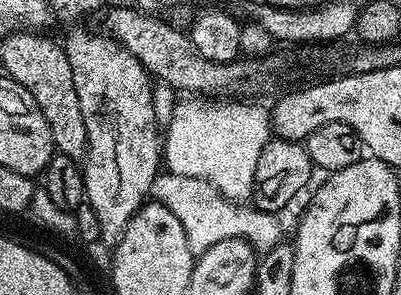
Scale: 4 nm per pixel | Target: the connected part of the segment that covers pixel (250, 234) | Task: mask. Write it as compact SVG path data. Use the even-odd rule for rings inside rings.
M163 171L152 183L150 196L169 207L169 211L181 219L181 227L185 227L185 239L189 239L192 254L200 255L221 240L239 237L250 242L256 251L266 251L280 244L282 237L279 236L283 229L279 226L280 218L276 214L266 213L247 203L230 201L205 179L193 179L189 175L173 175Z

